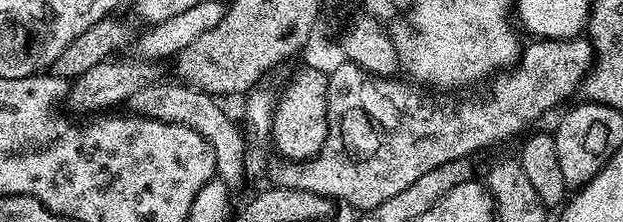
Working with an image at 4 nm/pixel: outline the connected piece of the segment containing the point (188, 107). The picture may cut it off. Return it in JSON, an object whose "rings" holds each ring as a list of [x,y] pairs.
{"rings":[[[180,80],[165,81],[152,82],[147,88],[139,88],[139,92],[132,93],[127,101],[128,108],[133,109],[130,111],[138,118],[172,122],[175,126],[186,126],[199,132],[199,136],[203,136],[203,140],[207,140],[215,152],[216,177],[222,178],[229,187],[237,188],[241,177],[247,174],[247,145],[241,136],[242,127],[238,123],[237,127],[232,116],[223,107],[217,106],[218,99],[214,95],[196,90]]]}

